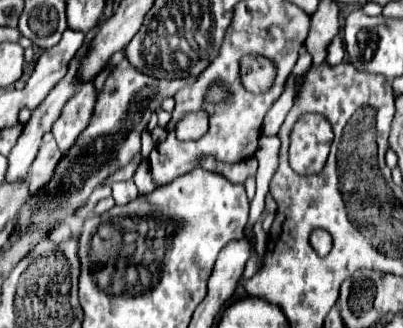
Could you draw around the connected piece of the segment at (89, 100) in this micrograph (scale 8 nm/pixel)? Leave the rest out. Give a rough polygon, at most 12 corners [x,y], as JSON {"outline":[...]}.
{"outline":[[94,85],[66,103],[52,127],[62,153],[86,129],[96,101]]}

